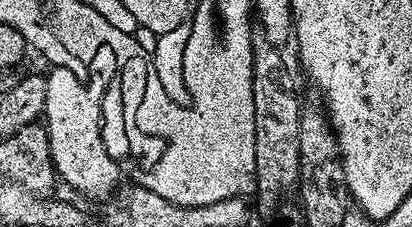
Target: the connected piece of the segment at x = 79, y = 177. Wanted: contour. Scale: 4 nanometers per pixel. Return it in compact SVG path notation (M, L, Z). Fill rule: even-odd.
M106 55L106 63L98 63L98 71L94 71L86 83L79 83L71 78L71 74L58 69L46 75L44 119L50 132L50 153L54 158L54 169L61 182L63 179L82 195L108 195L115 186L116 164L105 149L100 101L94 95L110 95L114 88L116 68L118 62L114 55Z

